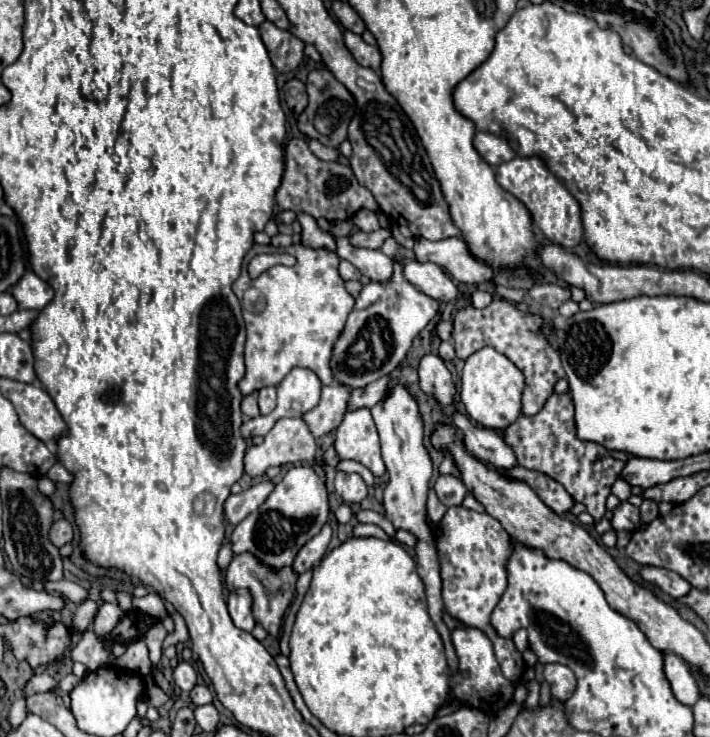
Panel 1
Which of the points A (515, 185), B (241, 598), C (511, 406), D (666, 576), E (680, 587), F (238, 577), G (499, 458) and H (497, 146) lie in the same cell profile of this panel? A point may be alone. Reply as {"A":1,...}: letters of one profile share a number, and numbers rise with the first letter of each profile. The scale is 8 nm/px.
{"A":1,"B":2,"C":3,"D":4,"E":4,"F":5,"G":6,"H":7}

